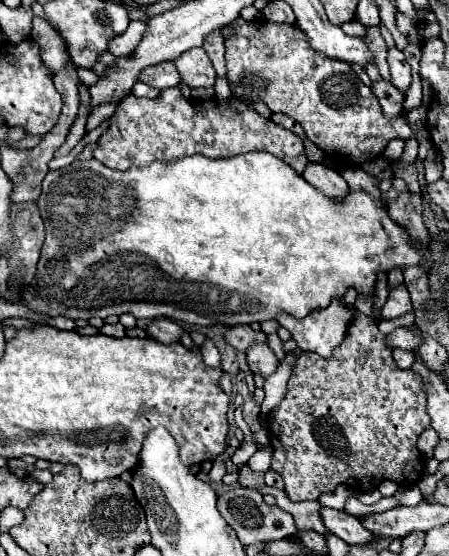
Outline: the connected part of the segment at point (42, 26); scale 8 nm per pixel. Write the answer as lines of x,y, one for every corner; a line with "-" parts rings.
33,17
31,39
37,41
37,45
41,49
41,59
53,73
63,71
69,65
69,55
67,55
65,43
61,41
59,33
53,27
49,27
49,23
45,19

